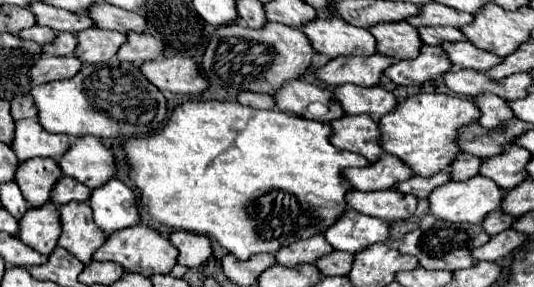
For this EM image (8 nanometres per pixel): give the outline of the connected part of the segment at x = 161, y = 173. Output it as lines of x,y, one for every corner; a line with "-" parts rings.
185,101
171,111
171,117
165,121
165,125
155,135
125,139
121,149
125,153
129,179
133,181
133,187
137,189
139,207
149,213
149,217
155,225
167,225
173,229
207,235
207,237
219,241
219,245
225,247
229,253
233,253
237,259
245,261
255,253
277,253
287,243
323,233
335,221
335,217
347,209
347,203
343,197
345,197
345,191
351,187
349,187
349,183
343,181
341,171
345,167
365,167
365,165
369,165
369,161
357,153
347,153
347,151
333,147
329,143
329,135
331,135
331,127
327,123
307,121
303,117
281,113
277,109
253,109
253,107
245,107
237,101

